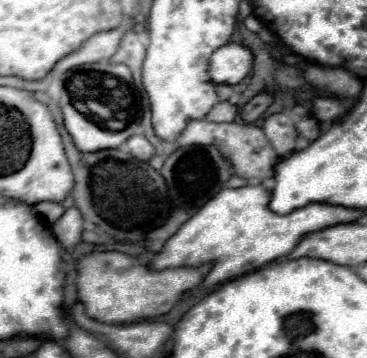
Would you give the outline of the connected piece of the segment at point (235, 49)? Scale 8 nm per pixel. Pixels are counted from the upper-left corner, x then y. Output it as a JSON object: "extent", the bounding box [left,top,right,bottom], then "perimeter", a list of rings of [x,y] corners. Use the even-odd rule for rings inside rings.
{"extent":[210,42,254,84],"perimeter":[[[228,42],[210,58],[210,78],[216,84],[238,84],[254,68],[254,54],[248,46]]]}

